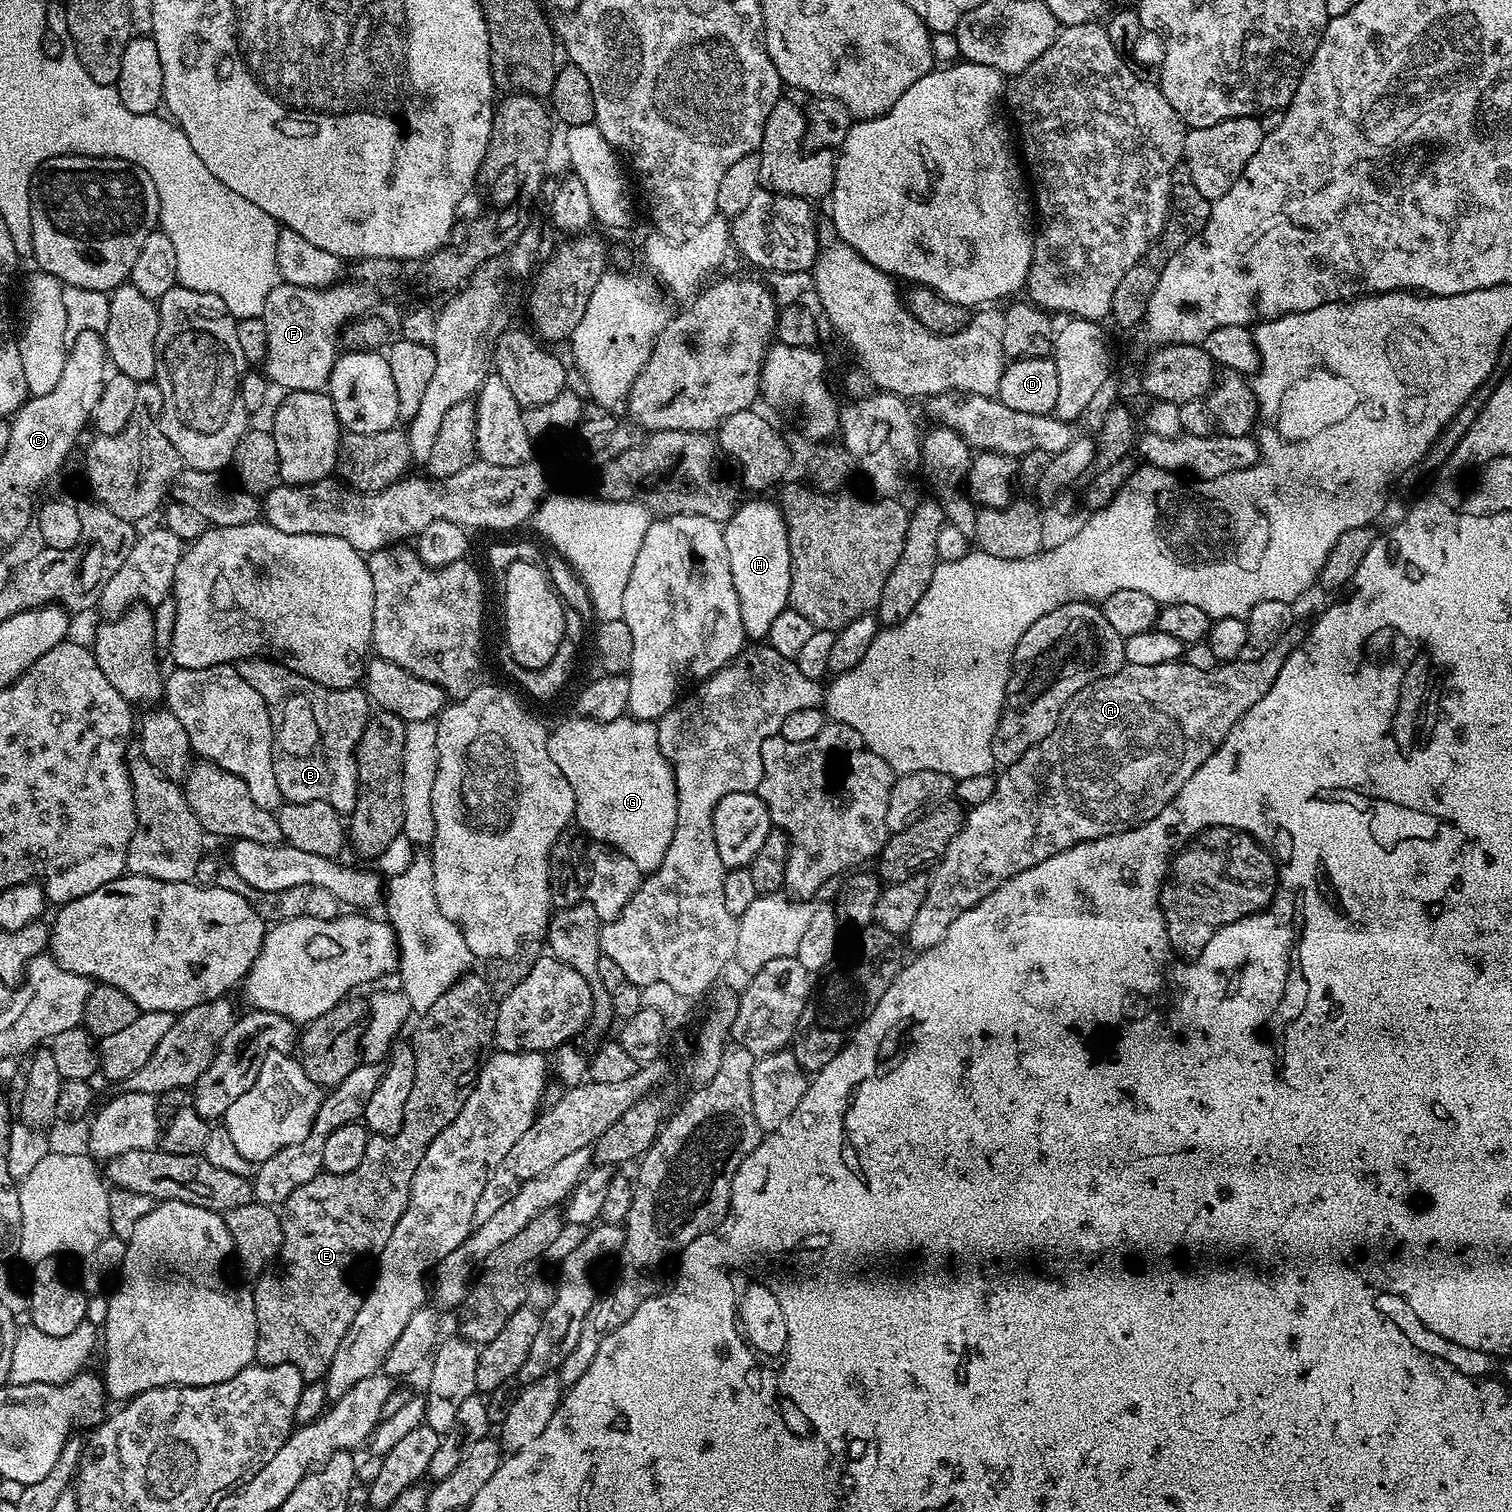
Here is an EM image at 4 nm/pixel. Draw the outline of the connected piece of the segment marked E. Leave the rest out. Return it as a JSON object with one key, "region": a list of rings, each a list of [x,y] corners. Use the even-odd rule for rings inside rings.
{"region":[[[472,975],[460,977],[427,1013],[419,1017],[420,1025],[410,1037],[414,1054],[414,1086],[410,1089],[410,1098],[406,1098],[400,1129],[393,1136],[373,1135],[366,1146],[366,1154],[362,1154],[358,1170],[350,1170],[350,1174],[341,1176],[318,1175],[306,1182],[306,1186],[298,1186],[298,1190],[284,1201],[284,1241],[278,1257],[279,1263],[284,1263],[284,1269],[277,1276],[260,1278],[265,1280],[258,1281],[256,1289],[250,1292],[256,1311],[256,1360],[259,1363],[289,1364],[298,1369],[308,1382],[320,1382],[327,1377],[330,1362],[334,1362],[334,1354],[338,1354],[338,1346],[342,1346],[342,1338],[346,1338],[354,1314],[358,1314],[360,1309],[362,1292],[352,1285],[352,1267],[367,1256],[375,1257],[386,1242],[390,1242],[390,1234],[394,1234],[394,1226],[398,1226],[398,1218],[402,1218],[408,1205],[410,1182],[414,1170],[418,1170],[418,1162],[422,1162],[430,1142],[434,1142],[434,1138],[438,1138],[438,1134],[458,1118],[480,1077],[480,1065],[493,1047],[498,1000],[491,983],[483,975]]]}

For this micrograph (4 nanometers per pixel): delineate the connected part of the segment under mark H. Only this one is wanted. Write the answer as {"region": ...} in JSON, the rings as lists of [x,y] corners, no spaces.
{"region":[[[748,498],[739,505],[736,513],[723,525],[726,538],[726,554],[730,554],[730,574],[734,574],[734,590],[738,594],[738,606],[742,610],[742,626],[745,637],[760,642],[767,637],[768,631],[774,623],[774,618],[789,607],[790,594],[790,546],[788,545],[788,527],[784,524],[784,514],[780,511],[779,503],[772,504],[768,498]]]}

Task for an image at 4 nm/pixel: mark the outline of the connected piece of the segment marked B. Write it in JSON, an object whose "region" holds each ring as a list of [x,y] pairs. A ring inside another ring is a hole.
{"region":[[[257,658],[254,660],[241,660],[238,664],[242,678],[246,678],[246,682],[250,682],[250,686],[254,686],[254,690],[258,690],[264,695],[264,700],[268,703],[269,709],[277,717],[278,727],[274,732],[274,751],[272,757],[274,758],[274,778],[278,778],[278,790],[281,797],[289,804],[297,804],[298,802],[326,802],[330,806],[334,806],[334,810],[341,814],[350,814],[356,805],[356,791],[358,790],[358,778],[356,777],[356,747],[362,738],[362,734],[368,725],[368,717],[370,715],[370,701],[368,693],[364,691],[363,687],[357,686],[355,688],[327,688],[318,682],[314,682],[305,676],[299,676],[294,670],[290,670],[279,660],[269,660],[267,658]]]}

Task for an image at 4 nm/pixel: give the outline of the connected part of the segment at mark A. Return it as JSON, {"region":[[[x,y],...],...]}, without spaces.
{"region":[[[1175,662],[1154,666],[1136,666],[1125,663],[1124,667],[1119,668],[1114,674],[1090,682],[1082,690],[1078,690],[1078,694],[1069,698],[1064,709],[1060,711],[1060,717],[1054,730],[1050,730],[1050,734],[1046,734],[1046,738],[1042,738],[1042,742],[1038,742],[1033,748],[1026,750],[1026,754],[1022,754],[1022,758],[1018,758],[1018,762],[1007,765],[1001,771],[1004,773],[996,776],[993,794],[981,805],[974,805],[967,809],[960,833],[954,838],[954,842],[950,842],[944,855],[931,869],[933,872],[932,877],[928,880],[928,892],[926,888],[918,906],[918,918],[914,918],[914,922],[906,934],[906,944],[913,948],[913,953],[919,954],[930,950],[932,945],[943,936],[944,931],[950,926],[950,922],[954,922],[954,918],[958,918],[958,914],[962,914],[968,908],[973,908],[983,896],[988,896],[999,884],[1005,884],[1010,878],[1014,878],[1014,874],[1018,874],[1022,870],[1030,870],[1030,866],[1038,866],[1038,862],[1046,862],[1046,858],[1050,858],[1070,846],[1080,844],[1083,840],[1096,840],[1099,836],[1108,836],[1112,832],[1125,832],[1128,828],[1136,828],[1140,824],[1146,823],[1147,820],[1152,820],[1176,797],[1178,790],[1182,790],[1182,786],[1186,786],[1190,774],[1194,774],[1194,770],[1198,770],[1202,766],[1202,762],[1206,762],[1206,758],[1210,758],[1212,751],[1223,742],[1231,729],[1228,724],[1224,724],[1224,720],[1220,720],[1220,716],[1216,716],[1216,676],[1204,676],[1208,670],[1207,667],[1195,667],[1192,664],[1184,663]]]}

